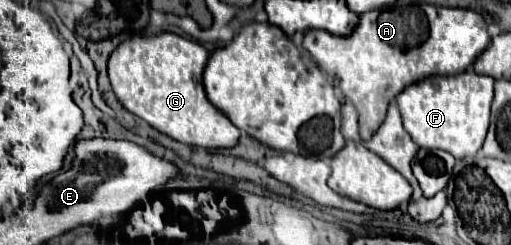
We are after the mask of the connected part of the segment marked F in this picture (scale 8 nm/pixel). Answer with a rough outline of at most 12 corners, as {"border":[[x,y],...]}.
{"border":[[469,68],[397,96],[417,146],[475,156],[493,78]]}

